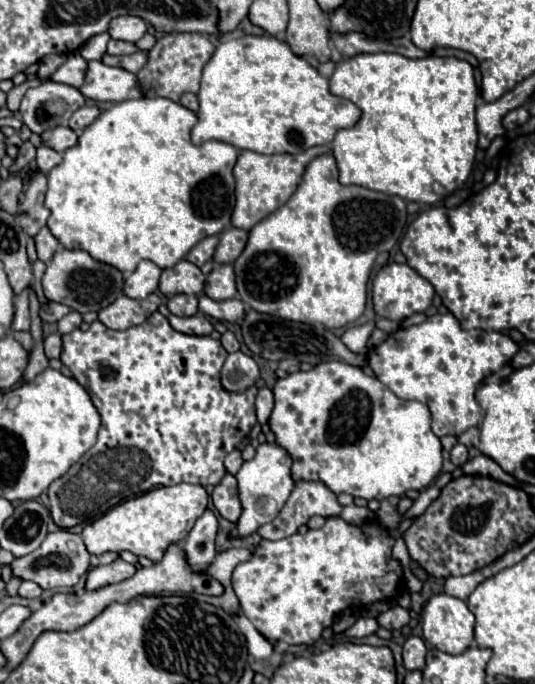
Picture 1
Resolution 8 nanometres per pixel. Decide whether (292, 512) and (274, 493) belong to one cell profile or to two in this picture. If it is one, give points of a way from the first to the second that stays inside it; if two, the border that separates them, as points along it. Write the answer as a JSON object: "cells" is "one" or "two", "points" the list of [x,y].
{"cells":"two","points":[[257,533],[264,524],[272,522],[280,513],[280,510],[286,505],[290,494],[293,492],[295,483]]}

